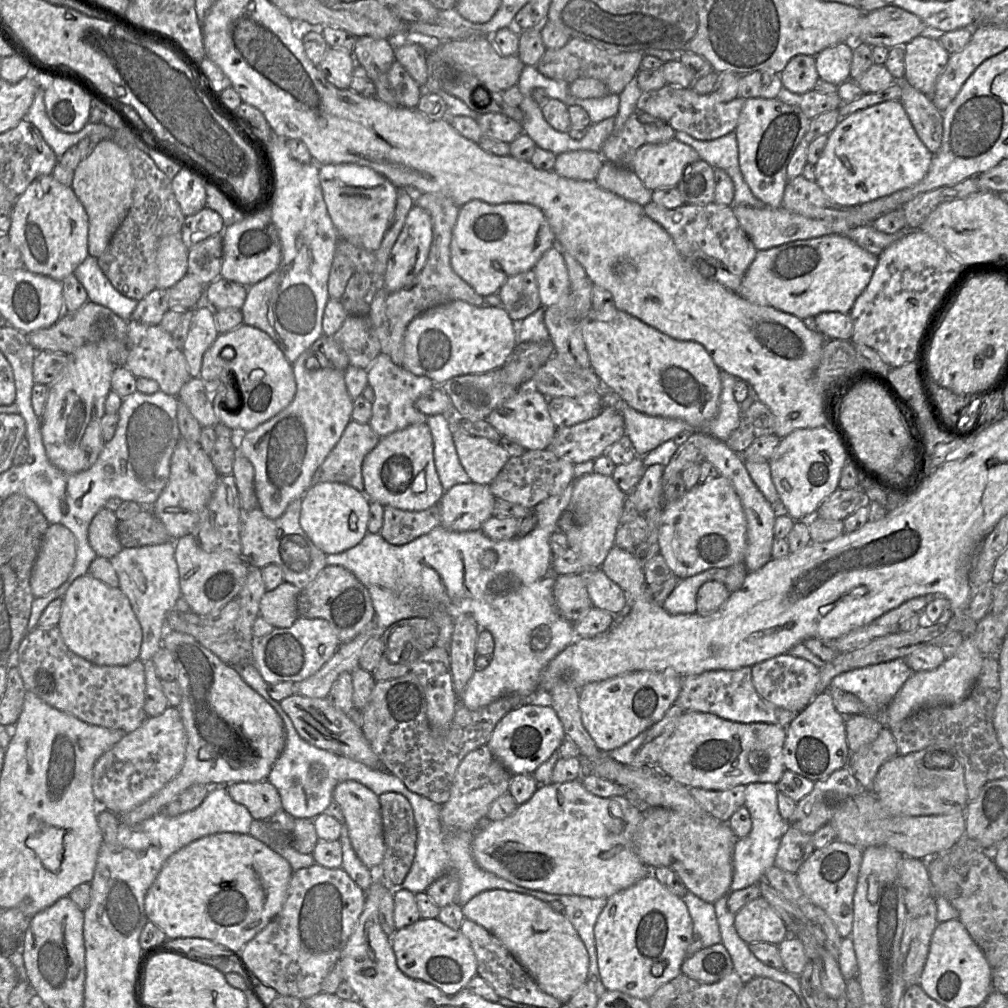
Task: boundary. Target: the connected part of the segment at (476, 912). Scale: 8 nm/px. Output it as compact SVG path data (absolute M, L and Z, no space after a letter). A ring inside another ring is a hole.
M492 889L480 892L461 907L465 919L480 925L494 935L530 974L538 987L562 1004L567 1003L569 998L586 982L588 954L585 946L563 913L553 911L549 903L514 891Z

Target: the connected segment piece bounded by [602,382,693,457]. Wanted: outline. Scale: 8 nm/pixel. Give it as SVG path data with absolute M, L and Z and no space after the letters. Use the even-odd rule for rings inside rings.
M602 382L602 398L603 405L605 401L624 416L625 435L630 438L637 456L643 457L680 432L693 429L682 420L649 416L635 410L604 382Z

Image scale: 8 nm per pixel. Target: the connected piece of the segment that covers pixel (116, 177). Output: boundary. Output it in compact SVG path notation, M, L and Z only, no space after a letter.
M112 139L101 140L74 170L71 188L88 215L88 254L99 258L132 206L134 175L128 154Z

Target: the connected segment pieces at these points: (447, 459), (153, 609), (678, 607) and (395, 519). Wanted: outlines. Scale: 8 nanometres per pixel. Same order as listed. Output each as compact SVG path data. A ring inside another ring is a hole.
M444 414L428 416L426 422L433 437L434 462L444 491L471 482L459 460L452 429Z
M175 542L125 548L110 559L119 580L119 588L128 598L142 629L142 642L138 659L152 659L162 646L166 630L166 615L175 608L181 596L178 565L175 559Z
M712 568L691 577L680 579L680 582L662 604L662 608L670 614L696 613L696 594L699 588L708 581L723 582L728 570Z
M439 503L422 511L385 506L380 535L390 544L403 545L429 533L441 524Z

